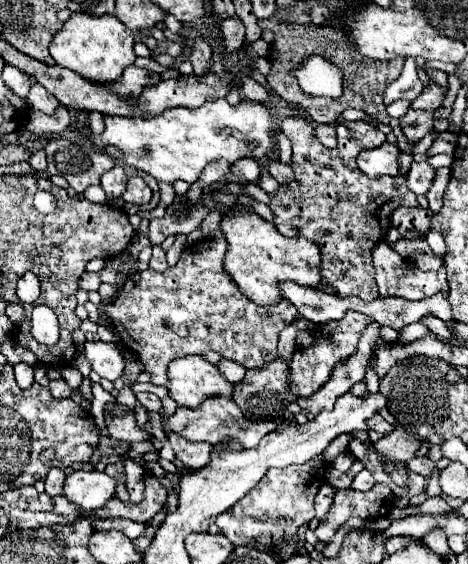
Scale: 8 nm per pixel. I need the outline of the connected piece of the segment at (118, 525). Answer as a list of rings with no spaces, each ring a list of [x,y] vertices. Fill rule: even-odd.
[[[106,518],[106,520],[96,520],[94,522],[96,530],[120,530],[124,532],[128,538],[136,540],[136,536],[142,536],[148,530],[148,524],[140,524],[128,518]]]

